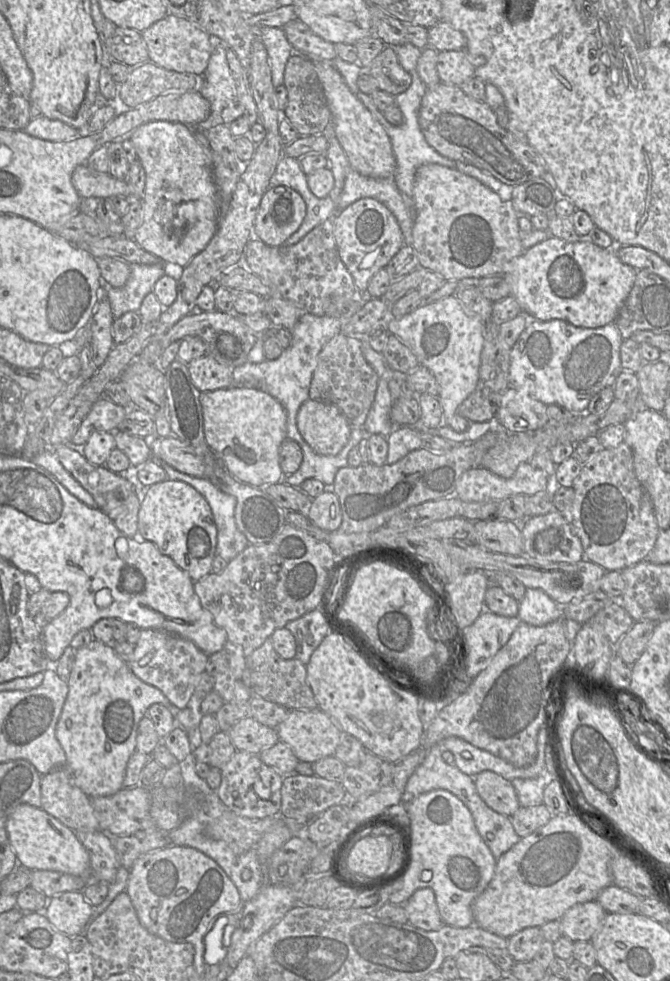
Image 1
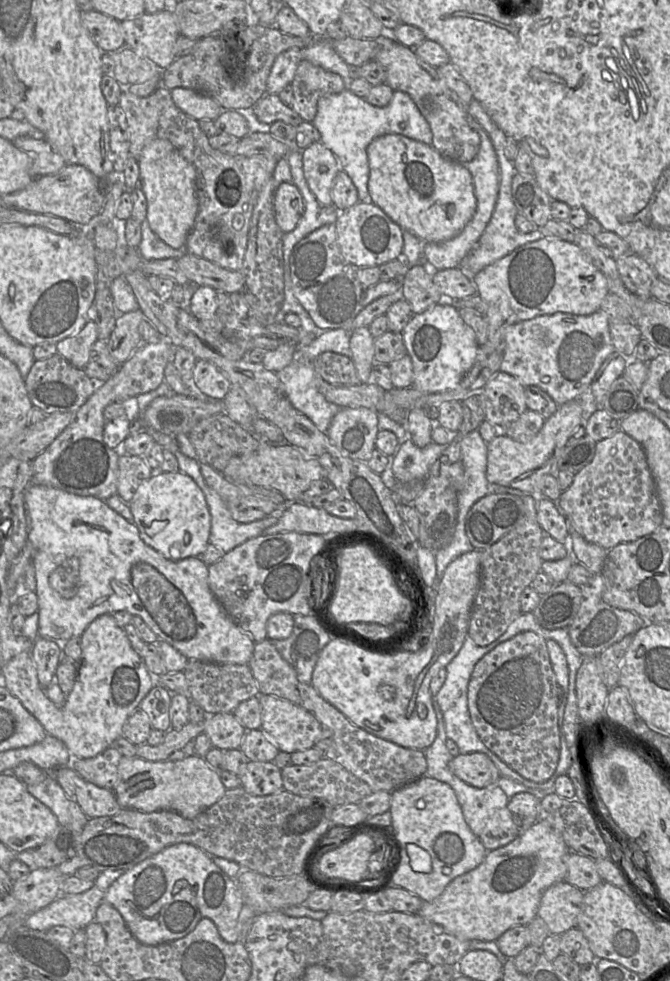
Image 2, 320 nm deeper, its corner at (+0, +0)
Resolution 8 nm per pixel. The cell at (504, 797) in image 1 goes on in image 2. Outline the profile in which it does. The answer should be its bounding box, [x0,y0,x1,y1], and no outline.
[450,752,501,789]

